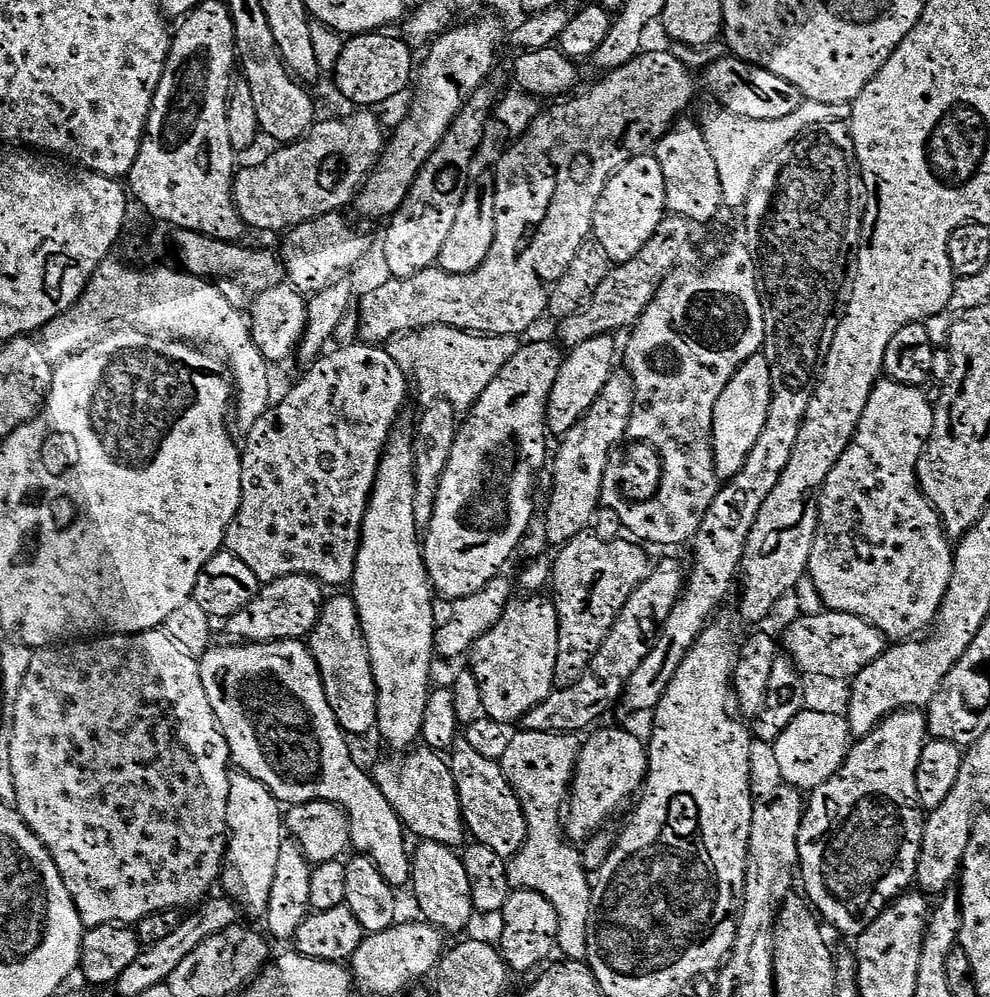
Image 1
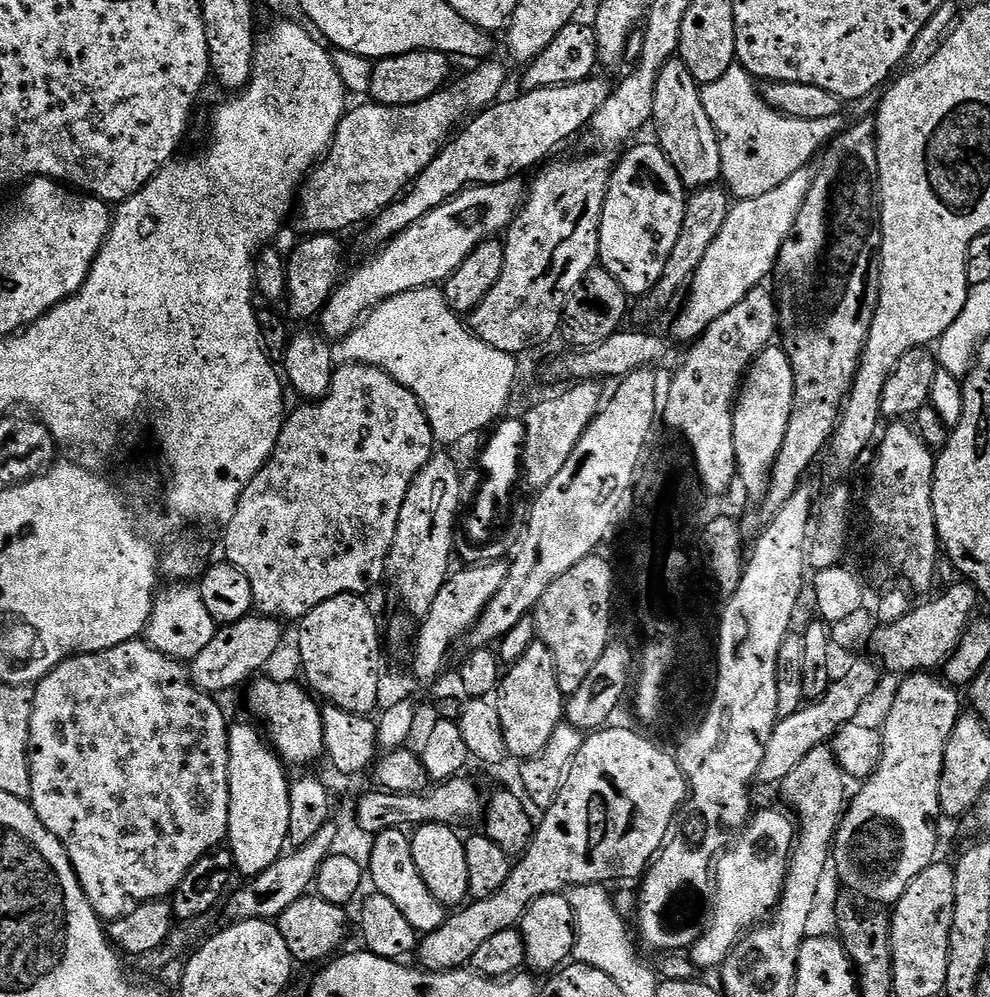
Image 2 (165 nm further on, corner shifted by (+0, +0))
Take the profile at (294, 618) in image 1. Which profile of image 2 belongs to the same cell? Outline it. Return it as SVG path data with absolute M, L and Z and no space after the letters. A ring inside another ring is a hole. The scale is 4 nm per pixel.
M249 614L241 620L235 620L232 624L217 627L214 638L210 638L210 646L206 646L202 654L198 654L200 668L196 668L193 684L209 694L216 694L216 672L220 672L220 668L232 668L232 680L240 680L240 676L245 676L247 681L251 681L257 675L252 668L259 673L256 664L264 668L270 659L270 654L274 653L279 640L284 636L285 629L280 628L280 624L279 619L271 616Z

